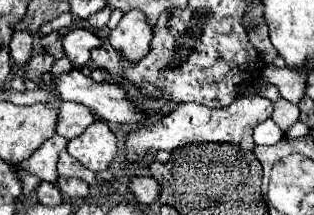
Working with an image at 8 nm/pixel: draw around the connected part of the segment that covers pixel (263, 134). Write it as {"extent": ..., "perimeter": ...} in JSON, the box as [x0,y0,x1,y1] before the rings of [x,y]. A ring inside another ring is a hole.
{"extent":[254,119,284,145],"perimeter":[[[272,119],[262,121],[260,127],[254,129],[254,143],[256,145],[274,145],[282,137],[284,137],[284,131]]]}

